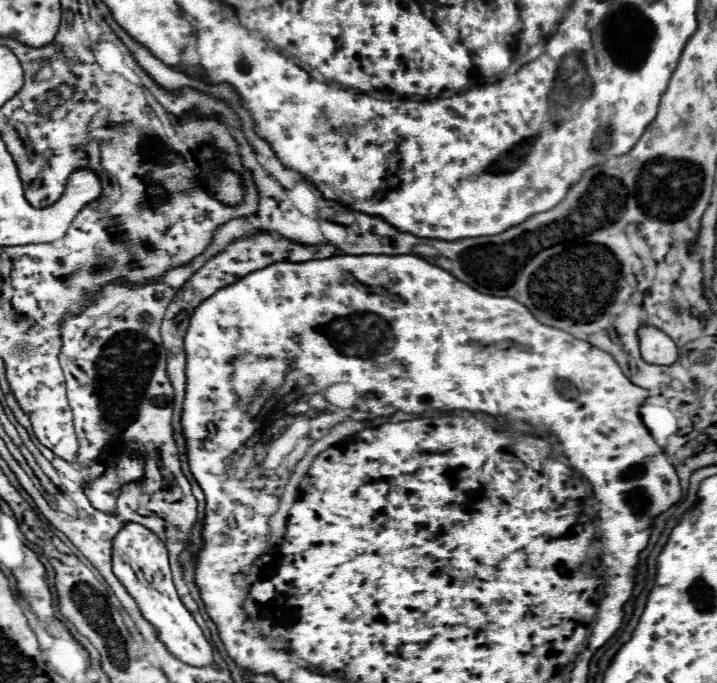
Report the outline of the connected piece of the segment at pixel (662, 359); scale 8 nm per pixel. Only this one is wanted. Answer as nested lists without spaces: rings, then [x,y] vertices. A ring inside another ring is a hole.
[[[644,326],[638,330],[642,358],[650,364],[672,364],[678,358],[678,348],[670,336],[662,330]]]

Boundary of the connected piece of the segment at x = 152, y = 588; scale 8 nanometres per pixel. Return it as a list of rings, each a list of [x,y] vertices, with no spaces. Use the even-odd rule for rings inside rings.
[[[126,524],[114,538],[114,574],[126,586],[128,594],[138,602],[142,616],[158,630],[166,648],[190,666],[212,664],[212,646],[204,638],[204,632],[182,604],[176,586],[172,582],[168,550],[154,532],[140,524]]]

